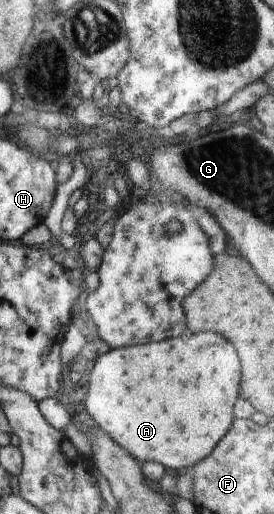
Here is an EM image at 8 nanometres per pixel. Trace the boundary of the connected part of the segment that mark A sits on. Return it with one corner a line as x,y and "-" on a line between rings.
200,332
200,334
194,334
190,338
170,338
170,340
162,340
162,342
148,342
148,344
110,349
108,354
104,354
104,356
95,360
90,375
82,384
81,399
86,411
96,421
98,427
127,454
138,460
138,463
142,464
154,460
154,462
158,462
162,466
170,468
170,470
186,468
190,471
190,466
194,466
206,456
209,456
214,450
214,446
222,440
222,436
230,430
230,424
234,420
232,418
232,408
234,408
234,402
238,400
238,388
240,388
238,384
240,384
240,360
238,360
238,354
236,354
234,346
218,334

